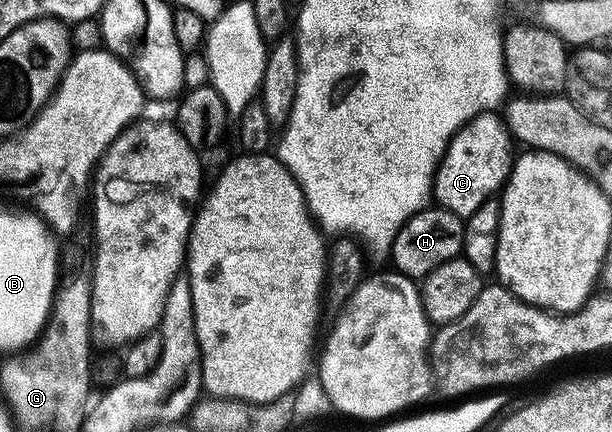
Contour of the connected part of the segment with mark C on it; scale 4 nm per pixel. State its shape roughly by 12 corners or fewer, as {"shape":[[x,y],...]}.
{"shape":[[494,111],[457,129],[433,177],[468,217],[506,185],[512,137]]}

